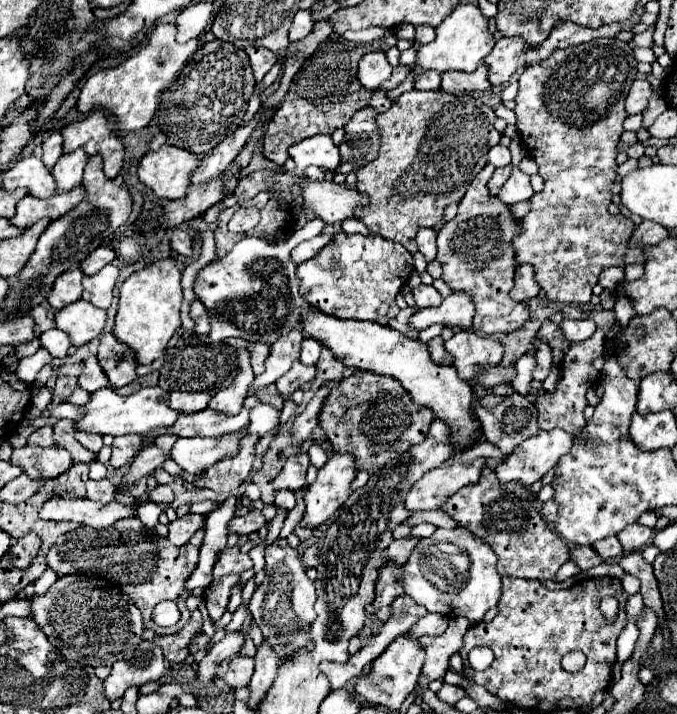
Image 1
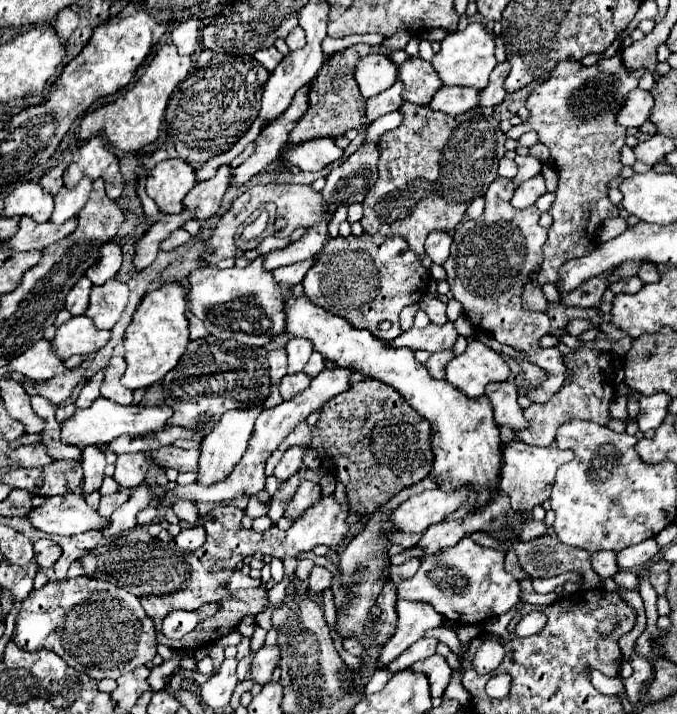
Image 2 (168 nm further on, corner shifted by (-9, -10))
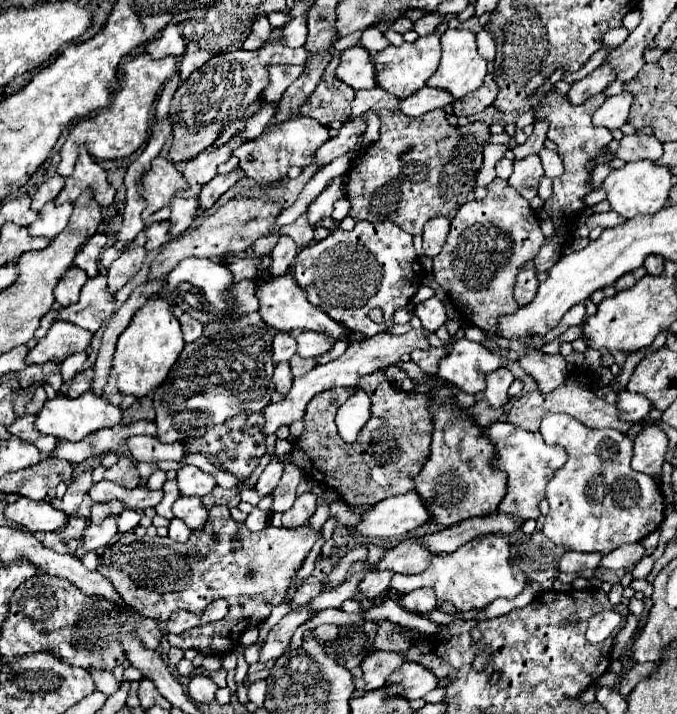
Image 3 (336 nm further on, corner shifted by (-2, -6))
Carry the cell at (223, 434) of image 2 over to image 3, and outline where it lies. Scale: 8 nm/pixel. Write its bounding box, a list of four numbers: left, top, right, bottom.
[176,465,216,497]

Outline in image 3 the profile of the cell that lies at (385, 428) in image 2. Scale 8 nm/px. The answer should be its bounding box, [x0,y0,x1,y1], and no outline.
[282,381,432,507]

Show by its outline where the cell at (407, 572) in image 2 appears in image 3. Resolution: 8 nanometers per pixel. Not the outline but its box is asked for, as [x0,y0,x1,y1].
[358,571,392,611]

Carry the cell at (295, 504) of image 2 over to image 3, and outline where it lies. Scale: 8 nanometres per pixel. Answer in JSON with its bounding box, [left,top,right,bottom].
[282,491,318,529]

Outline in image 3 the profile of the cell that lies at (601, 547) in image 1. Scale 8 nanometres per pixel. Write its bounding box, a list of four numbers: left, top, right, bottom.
[558,551,602,571]

